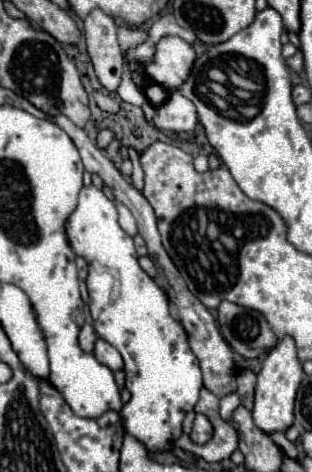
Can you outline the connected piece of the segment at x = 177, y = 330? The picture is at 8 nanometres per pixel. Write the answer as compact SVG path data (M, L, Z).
M84 186L78 196L78 206L66 220L66 236L76 256L88 262L88 292L90 292L90 314L94 318L96 334L110 342L124 358L126 390L132 394L130 402L120 410L124 428L128 434L136 436L150 452L168 450L170 442L182 434L184 414L190 412L198 400L202 388L200 366L196 356L188 346L186 332L180 322L176 322L168 312L168 298L156 286L156 282L138 266L138 254L132 238L120 228L118 212L110 198L104 196L96 186Z

